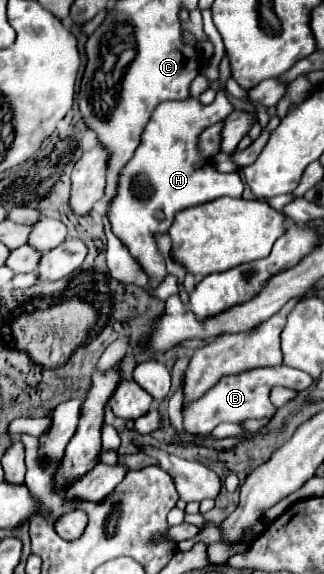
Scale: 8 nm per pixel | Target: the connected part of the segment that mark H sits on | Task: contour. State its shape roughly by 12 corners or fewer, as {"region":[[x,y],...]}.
{"region":[[219,63],[211,105],[163,101],[121,171],[107,215],[151,287],[169,275],[153,233],[225,195],[237,173],[197,153],[233,111]]}

